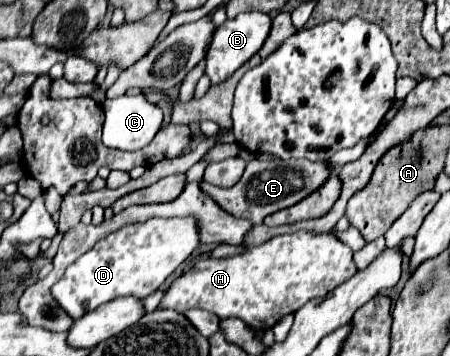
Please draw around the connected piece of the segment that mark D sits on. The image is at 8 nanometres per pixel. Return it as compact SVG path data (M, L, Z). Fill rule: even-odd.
M155 217L143 223L123 225L121 229L101 239L81 259L71 263L51 291L59 305L73 319L87 315L89 311L115 297L139 295L143 299L157 291L163 285L163 281L199 247L199 243L201 237L197 221L193 217Z

